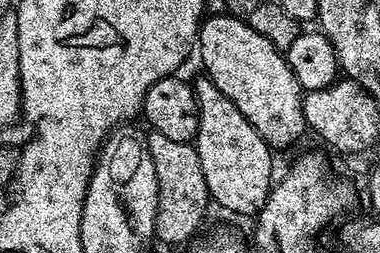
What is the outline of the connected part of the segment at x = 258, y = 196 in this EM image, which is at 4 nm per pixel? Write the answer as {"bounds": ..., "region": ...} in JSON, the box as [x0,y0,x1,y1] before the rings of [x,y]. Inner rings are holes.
{"bounds":[194,76,274,215],"region":[[[206,76],[195,79],[194,89],[200,113],[194,145],[198,152],[198,161],[202,164],[202,176],[206,176],[209,199],[215,205],[217,202],[222,209],[229,210],[232,214],[259,215],[274,185],[274,177],[272,178],[274,151],[272,147],[266,144],[266,140],[262,140],[262,136],[258,136],[258,132],[250,124],[250,120],[246,120],[246,116],[242,116],[242,112],[238,112],[238,108],[234,108],[234,104],[230,104],[230,100],[226,100],[226,96],[222,96],[222,92],[218,92],[216,85]]]}

